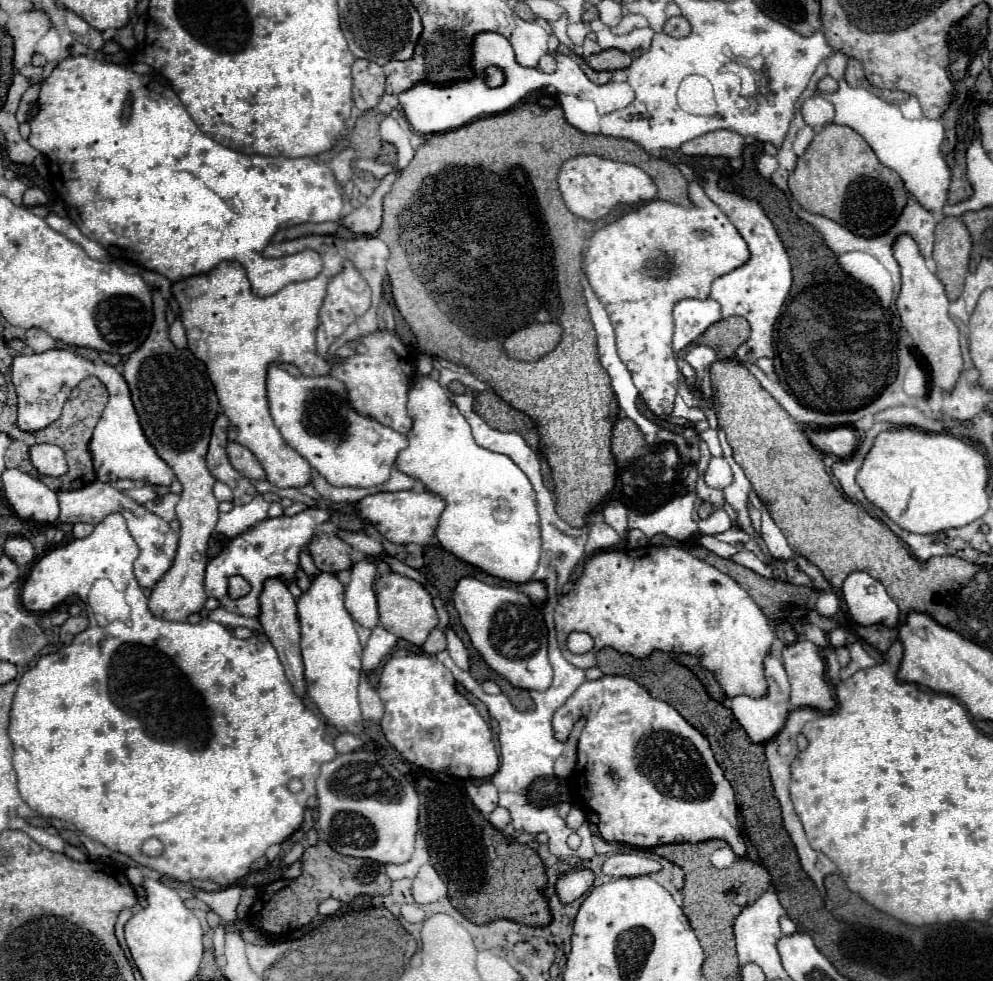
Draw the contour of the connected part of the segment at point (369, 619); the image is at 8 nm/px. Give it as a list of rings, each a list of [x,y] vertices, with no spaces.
[[[364,560],[364,562],[356,562],[350,572],[352,572],[352,580],[344,590],[346,610],[358,624],[372,630],[378,624],[378,608],[374,594],[376,566],[374,562]]]

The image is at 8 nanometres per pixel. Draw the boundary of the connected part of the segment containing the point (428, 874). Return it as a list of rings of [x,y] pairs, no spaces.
[[[430,864],[422,866],[418,876],[414,878],[412,896],[414,896],[416,904],[430,904],[430,902],[436,902],[446,896],[446,884],[442,882],[442,878],[434,870],[434,866],[430,866]]]

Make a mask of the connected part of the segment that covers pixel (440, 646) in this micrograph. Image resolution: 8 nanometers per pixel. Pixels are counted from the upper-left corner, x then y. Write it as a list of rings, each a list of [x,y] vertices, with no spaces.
[[[434,628],[422,648],[424,648],[424,652],[428,652],[428,654],[438,654],[438,652],[446,650],[446,634],[444,634],[440,628]]]

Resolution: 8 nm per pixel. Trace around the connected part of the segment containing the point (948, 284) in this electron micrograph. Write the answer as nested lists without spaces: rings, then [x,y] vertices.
[[[944,218],[936,226],[934,262],[936,276],[946,288],[948,300],[956,300],[962,294],[964,278],[968,274],[968,260],[972,250],[972,238],[960,218]]]

